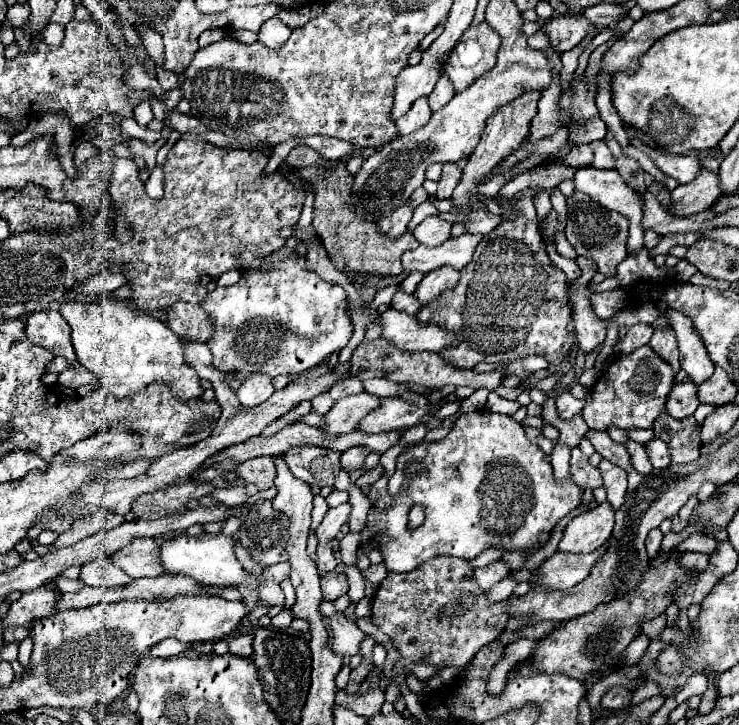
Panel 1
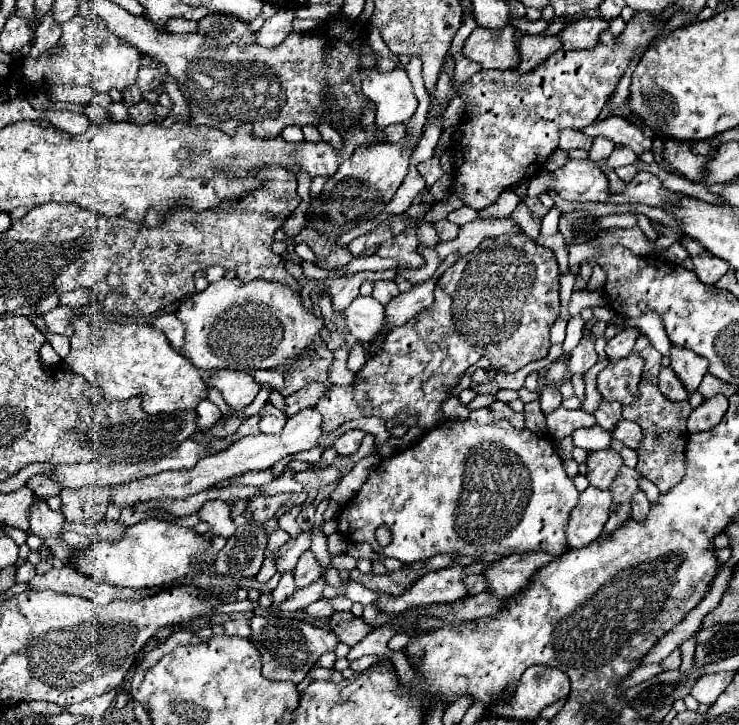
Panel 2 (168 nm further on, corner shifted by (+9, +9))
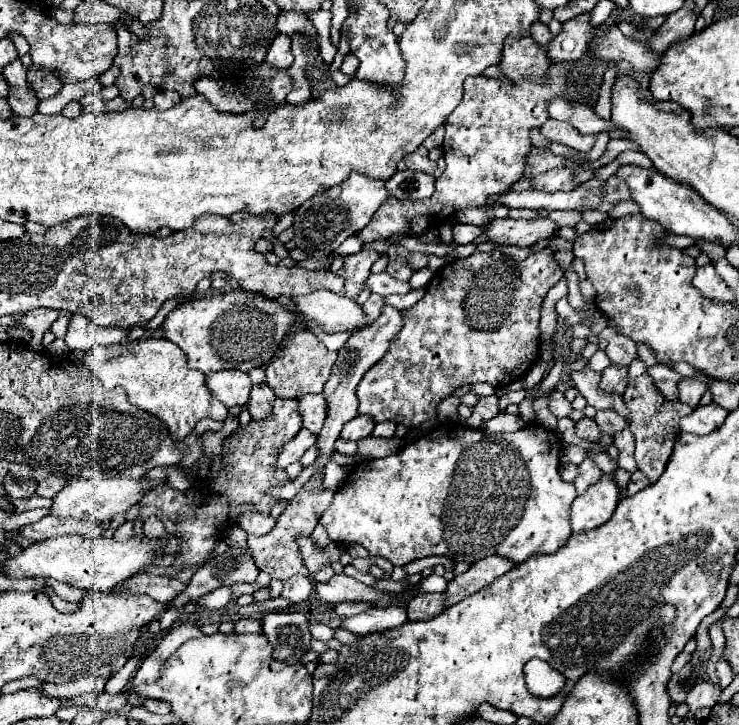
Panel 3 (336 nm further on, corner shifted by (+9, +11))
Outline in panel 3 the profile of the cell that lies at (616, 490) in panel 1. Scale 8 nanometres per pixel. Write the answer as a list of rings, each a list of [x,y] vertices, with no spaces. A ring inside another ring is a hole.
[[[584,459],[584,461],[578,465],[578,477],[576,477],[576,481],[574,481],[578,495],[582,495],[590,485],[594,485],[596,481],[600,481],[600,475],[604,475],[602,469],[600,469],[592,459]]]

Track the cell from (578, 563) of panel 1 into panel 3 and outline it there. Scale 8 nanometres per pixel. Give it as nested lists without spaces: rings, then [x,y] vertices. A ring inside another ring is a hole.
[[[492,555],[486,559],[476,561],[466,573],[456,575],[450,583],[448,589],[444,593],[448,607],[456,605],[458,601],[462,601],[464,597],[470,597],[474,593],[478,593],[480,589],[492,585],[492,581],[496,577],[502,577],[504,573],[508,573],[512,567],[516,567],[516,563],[512,559],[500,557],[500,555]]]

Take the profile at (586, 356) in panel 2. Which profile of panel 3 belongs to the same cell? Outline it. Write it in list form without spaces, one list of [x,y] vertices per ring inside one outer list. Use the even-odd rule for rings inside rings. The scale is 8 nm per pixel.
[[[584,365],[584,369],[580,371],[570,371],[572,383],[574,387],[580,391],[580,395],[588,401],[588,405],[592,405],[594,409],[614,409],[618,411],[626,421],[628,421],[628,409],[622,403],[620,395],[608,395],[600,389],[600,373],[588,369],[588,365]]]

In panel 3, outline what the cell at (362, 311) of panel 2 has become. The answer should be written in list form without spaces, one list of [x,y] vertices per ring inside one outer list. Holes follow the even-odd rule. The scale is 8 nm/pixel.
[[[318,289],[316,293],[308,293],[292,299],[304,315],[316,319],[322,331],[338,333],[338,331],[358,331],[366,325],[366,313],[362,305],[348,297],[340,297],[332,291]]]

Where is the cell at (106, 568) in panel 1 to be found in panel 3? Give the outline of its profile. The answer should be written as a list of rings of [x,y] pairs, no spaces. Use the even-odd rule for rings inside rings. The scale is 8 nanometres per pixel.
[[[6,481],[4,485],[6,493],[12,497],[12,499],[32,499],[34,497],[34,491],[36,491],[36,483],[28,481],[28,483],[16,483],[16,481]]]

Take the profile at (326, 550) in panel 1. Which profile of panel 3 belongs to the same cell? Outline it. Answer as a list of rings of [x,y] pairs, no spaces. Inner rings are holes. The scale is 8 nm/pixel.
[[[302,573],[296,577],[290,577],[288,581],[284,581],[284,589],[282,589],[282,597],[290,599],[292,603],[302,603],[308,599],[312,591],[312,581],[310,577],[304,577]]]

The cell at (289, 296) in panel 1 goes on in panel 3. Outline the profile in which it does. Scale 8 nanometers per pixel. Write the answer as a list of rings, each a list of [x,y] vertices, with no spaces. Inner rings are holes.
[[[232,289],[224,293],[216,293],[212,297],[194,297],[190,301],[184,301],[176,305],[168,317],[164,319],[164,337],[176,343],[188,357],[188,367],[198,369],[202,373],[212,373],[212,371],[222,371],[222,369],[240,369],[248,373],[254,367],[266,365],[276,349],[280,347],[282,339],[286,333],[292,329],[296,317],[286,305],[282,305],[278,299],[264,297],[262,293],[252,293],[244,289]]]

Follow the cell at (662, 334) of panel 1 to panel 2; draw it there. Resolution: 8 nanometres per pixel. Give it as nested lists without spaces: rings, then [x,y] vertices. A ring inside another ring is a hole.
[[[640,335],[636,345],[634,345],[634,353],[640,355],[644,359],[644,369],[642,369],[642,379],[638,385],[638,399],[634,405],[624,405],[622,407],[622,417],[628,421],[634,421],[640,425],[642,429],[642,441],[638,445],[638,465],[636,471],[640,475],[644,475],[646,479],[650,479],[660,493],[670,491],[684,475],[684,447],[686,447],[686,439],[688,439],[688,429],[686,429],[686,419],[692,413],[692,407],[688,401],[670,401],[666,399],[660,389],[658,389],[658,371],[662,367],[662,355],[650,345],[650,341]]]

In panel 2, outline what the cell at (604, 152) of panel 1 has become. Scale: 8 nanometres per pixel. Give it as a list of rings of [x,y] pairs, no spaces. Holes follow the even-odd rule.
[[[562,129],[560,131],[560,149],[586,149],[590,151],[592,147],[592,137],[586,137],[582,131],[572,131],[572,129]]]

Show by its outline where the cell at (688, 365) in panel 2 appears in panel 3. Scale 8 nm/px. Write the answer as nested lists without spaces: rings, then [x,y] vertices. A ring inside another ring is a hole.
[[[696,369],[696,375],[694,375],[694,377],[684,377],[684,379],[680,381],[680,385],[678,385],[680,401],[682,401],[682,403],[690,403],[692,407],[696,407],[698,401],[700,401],[700,397],[702,397],[704,391],[708,389],[706,379],[708,379],[708,375],[706,375],[706,373],[700,373],[698,369]]]

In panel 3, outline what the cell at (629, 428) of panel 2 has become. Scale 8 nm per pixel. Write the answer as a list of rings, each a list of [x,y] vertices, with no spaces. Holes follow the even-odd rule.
[[[612,409],[598,411],[594,421],[602,429],[602,433],[606,433],[606,435],[616,435],[618,431],[624,431],[624,427],[628,427],[624,417],[618,417],[618,413],[612,413]]]

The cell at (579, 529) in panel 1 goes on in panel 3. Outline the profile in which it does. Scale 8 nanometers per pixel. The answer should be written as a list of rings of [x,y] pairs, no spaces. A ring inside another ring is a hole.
[[[604,475],[584,495],[574,499],[572,513],[570,513],[572,531],[582,533],[582,531],[604,525],[612,517],[612,513],[618,505],[618,499],[620,497],[618,497],[616,485],[612,483],[612,477]]]

